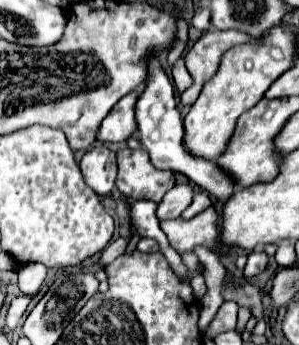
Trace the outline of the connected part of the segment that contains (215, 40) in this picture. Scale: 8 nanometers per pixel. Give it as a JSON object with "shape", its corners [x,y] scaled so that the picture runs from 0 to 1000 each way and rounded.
{"shape":[[[702,84],[642,130],[642,142],[622,154],[622,194],[649,223],[649,241],[602,275],[609,304],[642,304],[662,287],[676,246],[729,206],[749,148],[809,125],[836,125],[836,113],[829,101],[803,101],[803,90]]]}

